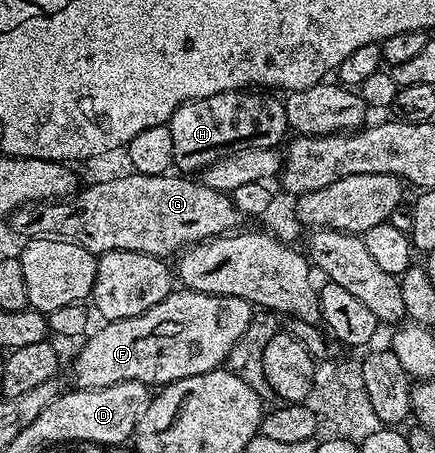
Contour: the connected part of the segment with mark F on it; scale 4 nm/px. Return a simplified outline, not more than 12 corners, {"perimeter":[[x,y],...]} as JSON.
{"perimeter":[[173,289],[104,322],[75,385],[159,388],[223,367],[250,324],[238,296]]}

